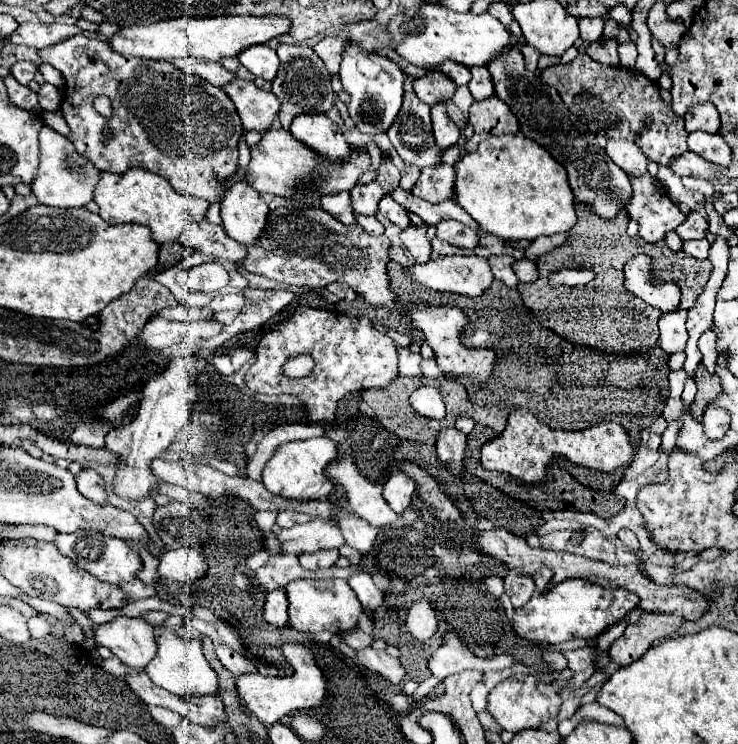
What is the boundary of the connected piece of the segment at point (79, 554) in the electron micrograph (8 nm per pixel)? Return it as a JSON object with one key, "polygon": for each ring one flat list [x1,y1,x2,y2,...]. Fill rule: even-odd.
{"polygon":[[77,530,71,534,57,534,55,546,69,556,73,562,77,562,85,572,93,574,95,578,109,582,109,584,121,584,135,578,135,572,143,566,137,552,133,552,123,540,105,536,95,530]]}

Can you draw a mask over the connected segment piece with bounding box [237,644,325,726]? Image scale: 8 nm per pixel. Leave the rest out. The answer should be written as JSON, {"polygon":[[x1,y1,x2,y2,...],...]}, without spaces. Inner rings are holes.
{"polygon":[[285,644,283,652,287,654,289,664,293,666,291,678,263,678,261,674,245,674,237,678,239,696,245,700,245,706,265,724,273,726,283,716,295,714,299,710,313,710,323,704,325,696,325,678,321,670,315,666,315,660,309,658,309,648,301,644]]}

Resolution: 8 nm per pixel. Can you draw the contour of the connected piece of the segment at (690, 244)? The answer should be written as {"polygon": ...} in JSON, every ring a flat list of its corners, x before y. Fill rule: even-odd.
{"polygon":[[705,238,685,241,683,251,688,255,695,256,697,260,705,260,709,256,709,242]]}

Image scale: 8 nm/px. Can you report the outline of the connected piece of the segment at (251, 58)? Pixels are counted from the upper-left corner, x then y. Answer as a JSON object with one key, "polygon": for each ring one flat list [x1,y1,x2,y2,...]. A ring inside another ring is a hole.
{"polygon":[[267,44,247,48,237,58,239,58,241,66,245,66,253,76,263,78,263,80,273,80,279,70,279,56]]}

